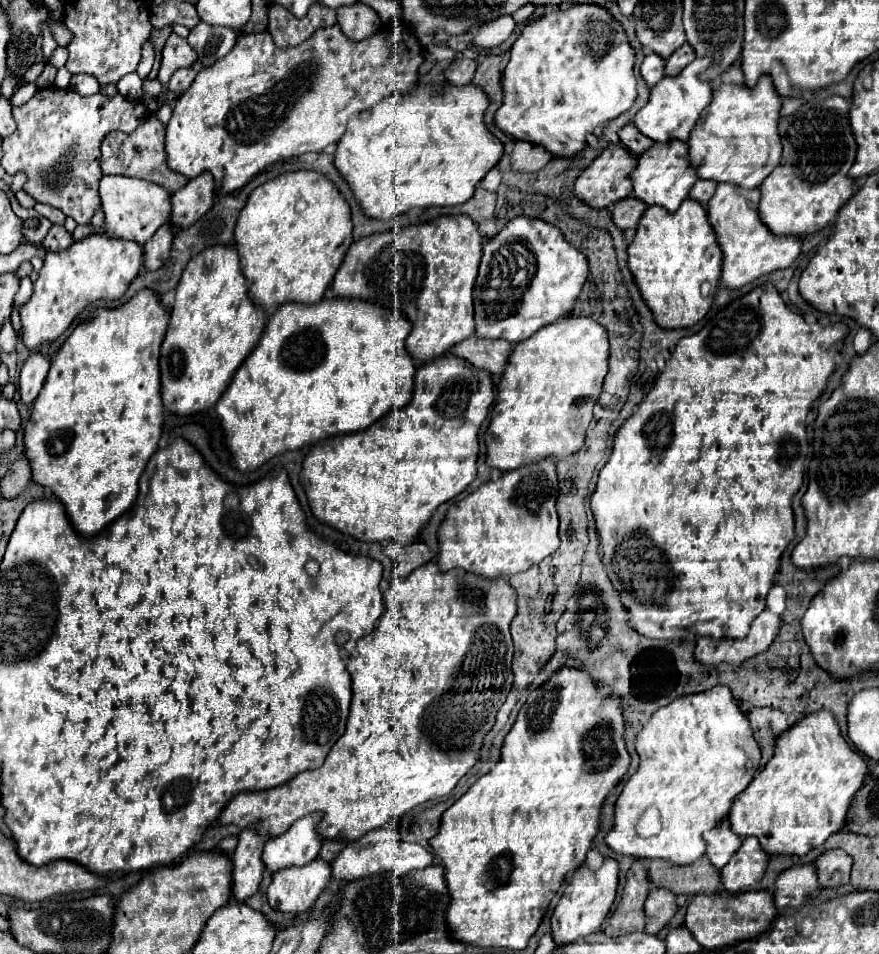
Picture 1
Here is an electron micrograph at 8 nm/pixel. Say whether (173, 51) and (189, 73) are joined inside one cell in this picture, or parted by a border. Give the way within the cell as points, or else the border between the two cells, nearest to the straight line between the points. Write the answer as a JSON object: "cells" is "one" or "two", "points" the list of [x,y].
{"cells":"two","points":[[169,90],[168,84],[170,82],[172,74],[174,74],[176,70],[192,67]]}

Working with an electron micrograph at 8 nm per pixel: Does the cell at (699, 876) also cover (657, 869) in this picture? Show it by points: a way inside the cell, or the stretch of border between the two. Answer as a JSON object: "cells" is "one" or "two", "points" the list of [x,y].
{"cells":"one","points":[[678,876]]}

